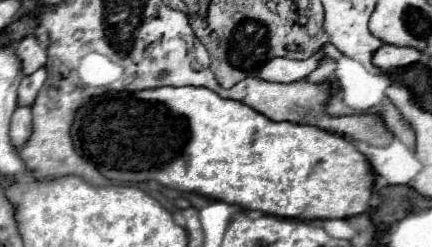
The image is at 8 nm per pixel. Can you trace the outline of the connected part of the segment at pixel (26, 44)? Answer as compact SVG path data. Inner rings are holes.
M25 36L19 44L17 44L17 54L23 62L23 72L31 74L35 70L39 70L41 66L45 66L47 62L47 52L45 48L39 44L37 36Z

